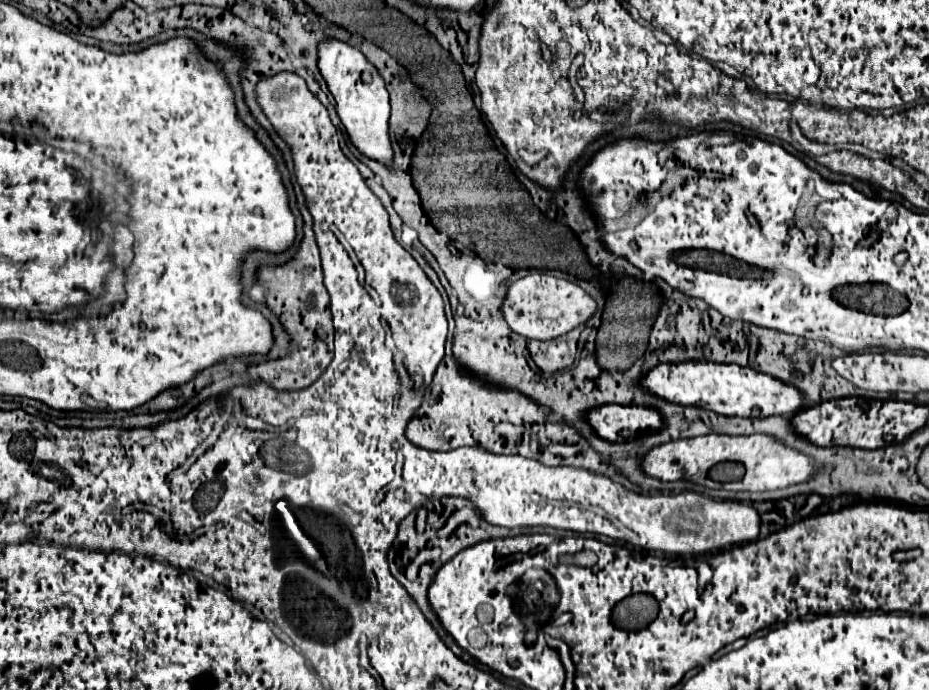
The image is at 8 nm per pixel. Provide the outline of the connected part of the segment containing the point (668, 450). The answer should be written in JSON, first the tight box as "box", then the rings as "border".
{"box":[641,433,817,491],"border":[[[715,433],[703,435],[703,437],[691,437],[691,439],[677,439],[677,441],[657,445],[649,453],[643,455],[641,469],[649,477],[655,477],[661,481],[679,481],[679,479],[691,479],[699,471],[705,473],[721,461],[739,461],[747,469],[747,473],[741,481],[721,485],[721,489],[727,489],[727,491],[783,489],[783,487],[807,481],[817,471],[817,465],[811,461],[811,457],[807,457],[795,449],[783,447],[783,443],[775,441],[775,437],[769,437],[769,435],[729,437],[729,435],[715,435]]]}

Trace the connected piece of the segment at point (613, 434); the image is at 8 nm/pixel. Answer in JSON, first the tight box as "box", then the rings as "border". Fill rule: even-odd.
{"box":[585,405,663,443],"border":[[[601,405],[595,409],[589,409],[585,415],[591,429],[597,433],[597,437],[603,437],[605,441],[619,443],[625,441],[619,437],[621,429],[633,429],[635,433],[645,429],[659,429],[663,427],[663,421],[655,409],[639,409],[639,407],[623,407],[623,405]]]}

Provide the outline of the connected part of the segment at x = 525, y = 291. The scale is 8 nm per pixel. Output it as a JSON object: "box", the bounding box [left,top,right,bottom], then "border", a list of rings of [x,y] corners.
{"box":[501,273,597,339],"border":[[[531,273],[509,285],[501,305],[505,323],[519,335],[529,339],[555,339],[561,333],[585,323],[595,311],[597,303],[573,281],[559,279],[547,273]]]}

